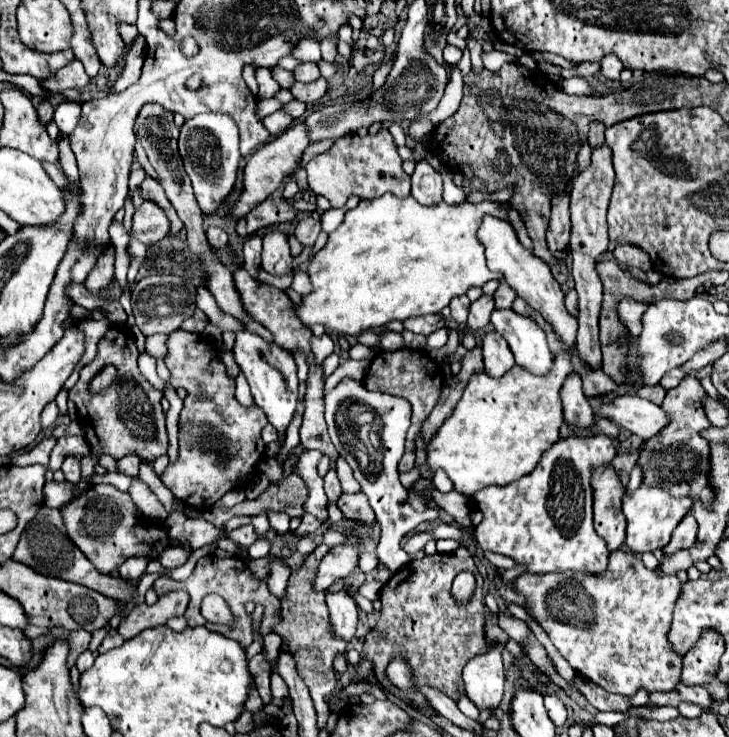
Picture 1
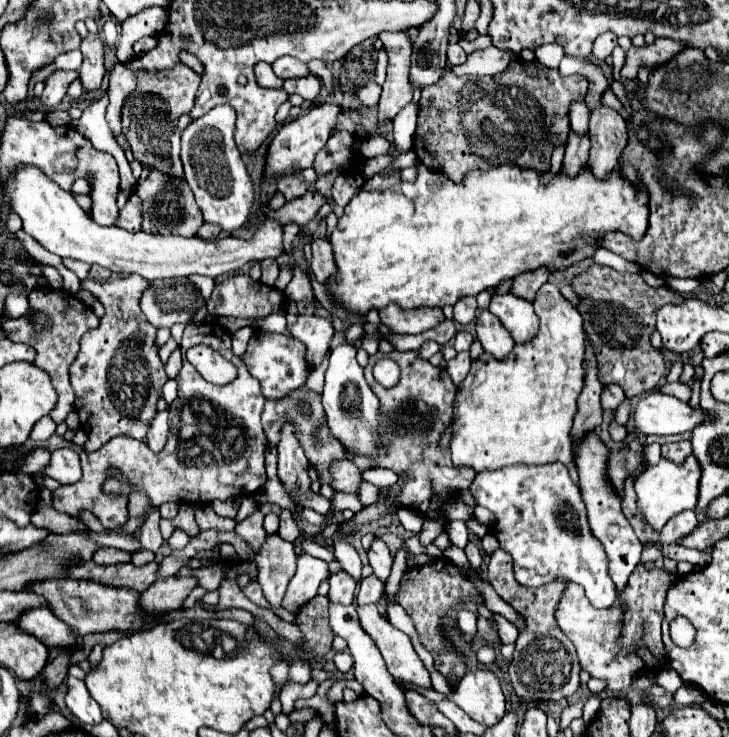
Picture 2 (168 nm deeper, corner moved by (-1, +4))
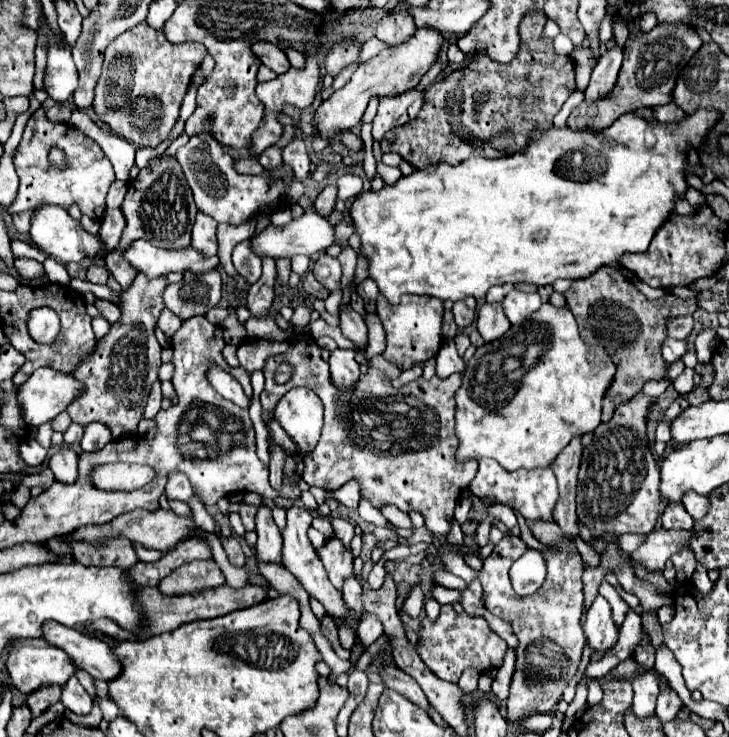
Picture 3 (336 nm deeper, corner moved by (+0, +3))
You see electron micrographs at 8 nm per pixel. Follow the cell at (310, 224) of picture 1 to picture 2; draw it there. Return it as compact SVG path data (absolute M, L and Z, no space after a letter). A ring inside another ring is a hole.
M314 239L312 241L312 273L318 283L328 287L330 277L336 275L336 263L332 245L326 239Z

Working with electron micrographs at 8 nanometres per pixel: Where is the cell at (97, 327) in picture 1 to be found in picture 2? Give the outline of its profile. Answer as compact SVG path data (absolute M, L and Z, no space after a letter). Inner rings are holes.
M38 285L30 297L30 307L40 311L48 321L52 321L52 325L44 327L42 331L38 331L32 323L28 323L26 317L18 317L18 319L10 319L10 321L4 321L2 323L2 329L6 331L6 337L10 341L16 341L16 343L28 343L30 347L36 349L36 359L34 359L34 365L44 369L50 379L52 379L52 385L58 393L58 405L56 409L50 413L50 419L60 425L66 415L74 409L74 391L72 391L72 385L70 385L70 375L68 375L68 367L72 365L72 359L76 359L76 351L80 349L80 337L90 331L90 329L96 329L100 319L92 313L92 309L88 305L84 305L82 301L76 299L76 295L64 291L64 289L54 289L50 285Z

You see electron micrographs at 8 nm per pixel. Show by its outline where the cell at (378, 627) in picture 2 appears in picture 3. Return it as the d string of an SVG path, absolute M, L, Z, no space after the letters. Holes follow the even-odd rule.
M349 578L343 586L343 598L347 602L347 606L359 614L359 618L363 620L367 616L367 610L363 608L363 602L361 602L361 586L357 582L357 578Z

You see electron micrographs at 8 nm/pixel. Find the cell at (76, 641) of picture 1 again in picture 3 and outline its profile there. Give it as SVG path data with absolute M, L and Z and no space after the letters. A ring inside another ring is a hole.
M47 686L47 688L39 688L39 690L31 692L27 698L27 704L29 704L33 716L39 716L45 708L55 704L59 700L59 696L61 696L59 686Z

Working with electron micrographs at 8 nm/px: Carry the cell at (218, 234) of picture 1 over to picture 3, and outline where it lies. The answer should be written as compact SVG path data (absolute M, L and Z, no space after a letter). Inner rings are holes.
M201 212L197 214L197 220L191 232L191 244L207 256L217 254L217 222L211 220L211 216L205 216Z

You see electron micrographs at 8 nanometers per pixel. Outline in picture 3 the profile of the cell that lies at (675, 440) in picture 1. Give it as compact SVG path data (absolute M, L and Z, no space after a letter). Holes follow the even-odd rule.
M685 368L683 374L677 376L677 378L673 380L673 386L675 386L675 390L677 390L679 394L681 394L681 392L691 392L691 390L693 390L693 374L695 374L695 370Z

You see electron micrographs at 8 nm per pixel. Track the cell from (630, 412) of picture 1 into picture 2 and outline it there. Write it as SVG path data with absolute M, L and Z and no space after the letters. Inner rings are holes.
M650 393L636 405L636 427L646 435L680 435L694 431L698 425L712 419L702 407L692 407L672 395Z

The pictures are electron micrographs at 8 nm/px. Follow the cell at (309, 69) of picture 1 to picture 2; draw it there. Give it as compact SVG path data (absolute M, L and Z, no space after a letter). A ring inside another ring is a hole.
M280 57L278 61L272 63L272 69L274 69L276 77L280 77L280 79L292 79L292 77L308 75L306 65L298 59L292 59L292 57Z

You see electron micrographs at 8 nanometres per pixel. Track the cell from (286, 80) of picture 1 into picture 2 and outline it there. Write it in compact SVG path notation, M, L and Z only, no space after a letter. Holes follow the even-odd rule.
M310 73L306 77L296 77L296 79L286 79L284 89L288 93L298 93L306 101L314 101L320 93L320 77Z

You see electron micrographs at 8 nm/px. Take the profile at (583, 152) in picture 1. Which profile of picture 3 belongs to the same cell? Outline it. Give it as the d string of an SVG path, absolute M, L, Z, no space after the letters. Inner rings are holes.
M575 48L571 52L571 60L575 62L575 72L577 72L577 90L585 90L587 84L589 84L589 76L591 76L591 70L595 66L593 62L593 54L589 48Z

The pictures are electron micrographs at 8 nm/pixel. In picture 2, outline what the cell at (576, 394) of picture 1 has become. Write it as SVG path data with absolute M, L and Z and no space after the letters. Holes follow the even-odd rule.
M590 433L580 441L576 467L578 467L578 475L580 475L582 499L584 499L586 511L588 511L588 525L590 525L592 535L602 543L606 557L608 557L608 575L612 577L616 591L622 593L628 583L628 577L632 575L634 567L640 561L640 553L644 547L638 541L628 519L624 517L622 507L620 507L620 499L616 499L616 495L612 495L612 487L608 487L608 481L604 479L606 459L608 459L608 449L604 447L604 443L600 441L600 437L596 433Z

